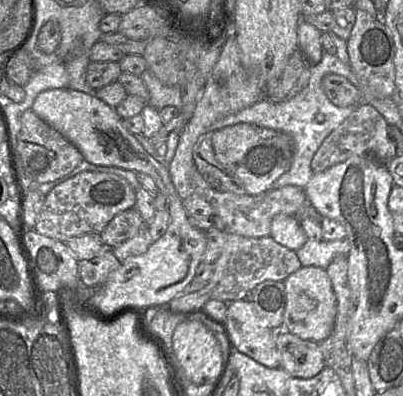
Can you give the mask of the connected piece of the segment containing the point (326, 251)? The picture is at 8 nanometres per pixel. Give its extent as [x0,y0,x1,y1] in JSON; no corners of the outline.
[295,237,349,270]

